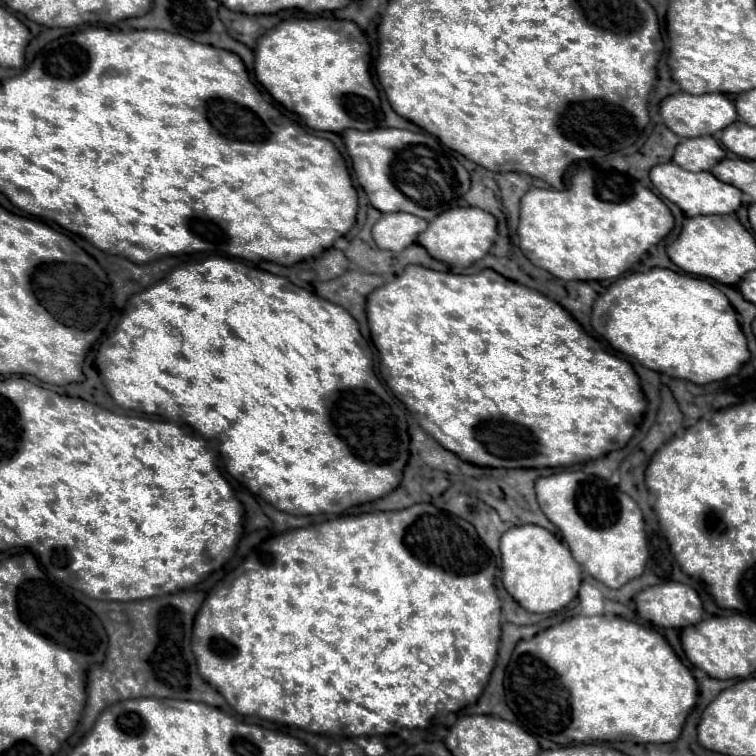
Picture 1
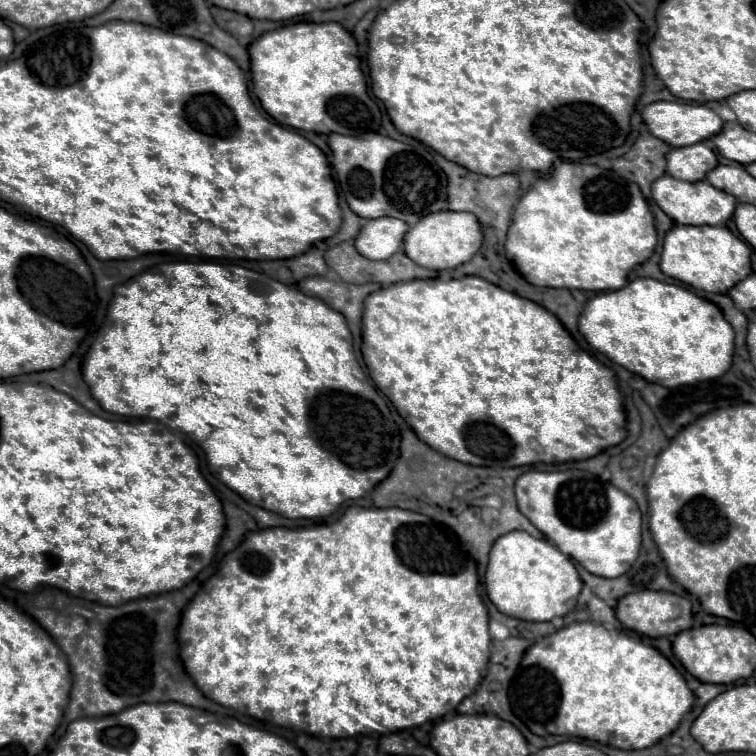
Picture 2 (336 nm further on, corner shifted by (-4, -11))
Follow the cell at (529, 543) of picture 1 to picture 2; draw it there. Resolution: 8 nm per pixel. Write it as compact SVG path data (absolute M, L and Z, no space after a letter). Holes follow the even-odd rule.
M509 532L497 538L491 548L485 588L499 612L521 620L547 622L575 608L583 582L573 562L555 544L537 540L527 532Z

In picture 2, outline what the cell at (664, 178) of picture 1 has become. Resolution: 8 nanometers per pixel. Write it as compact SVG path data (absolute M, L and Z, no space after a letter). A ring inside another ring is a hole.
M667 174L653 182L653 198L659 204L659 208L667 216L671 216L677 224L691 224L691 226L703 226L703 224L721 226L733 216L733 212L737 208L737 200L733 196L713 188L707 180L683 182L673 176L667 176Z

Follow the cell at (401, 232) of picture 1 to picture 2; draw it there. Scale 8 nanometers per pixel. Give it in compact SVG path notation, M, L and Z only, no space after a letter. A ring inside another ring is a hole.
M397 218L365 220L355 238L355 248L369 260L387 260L401 250L407 230L409 226Z

